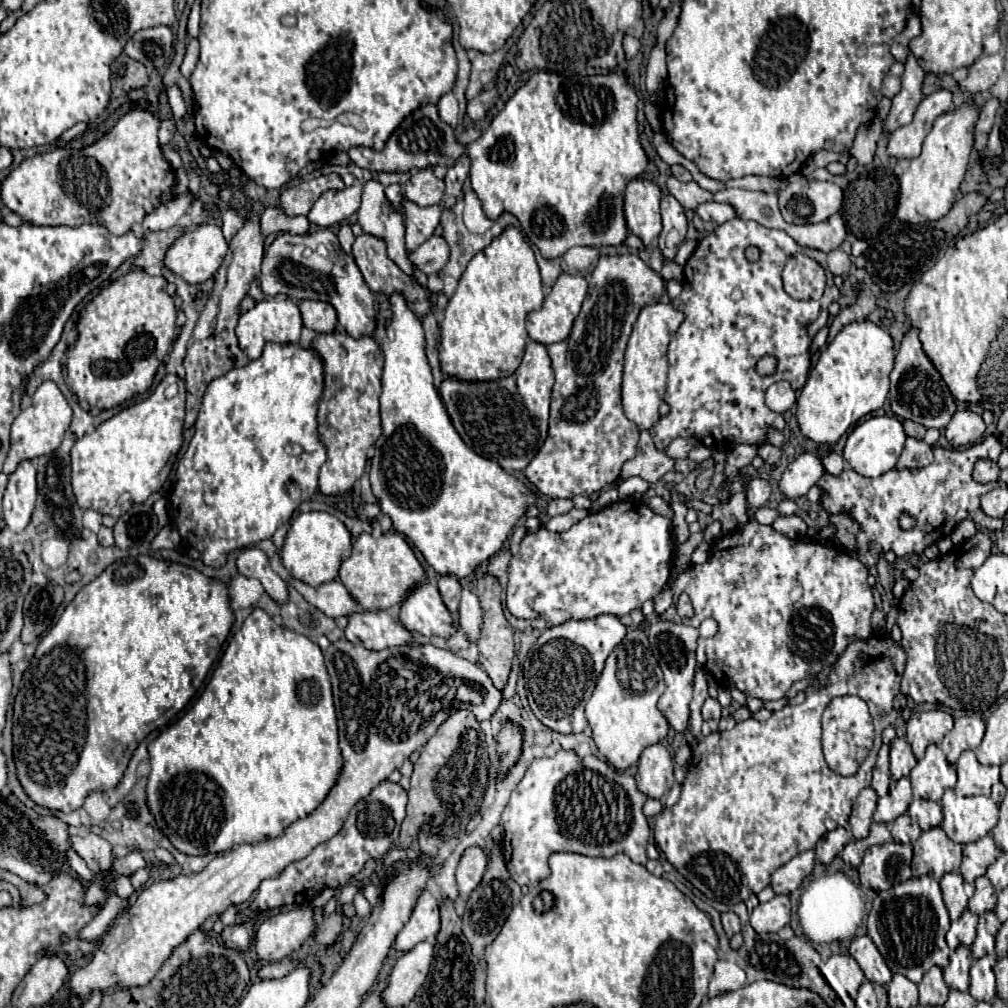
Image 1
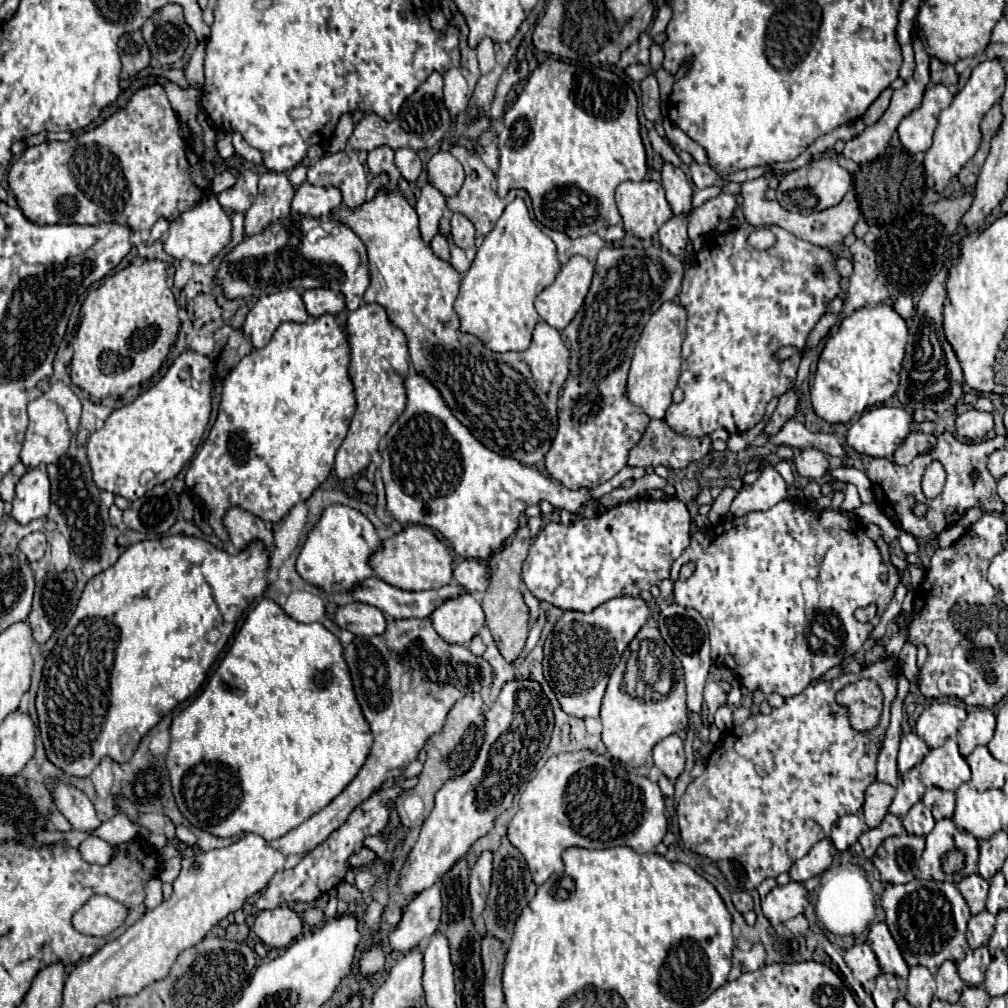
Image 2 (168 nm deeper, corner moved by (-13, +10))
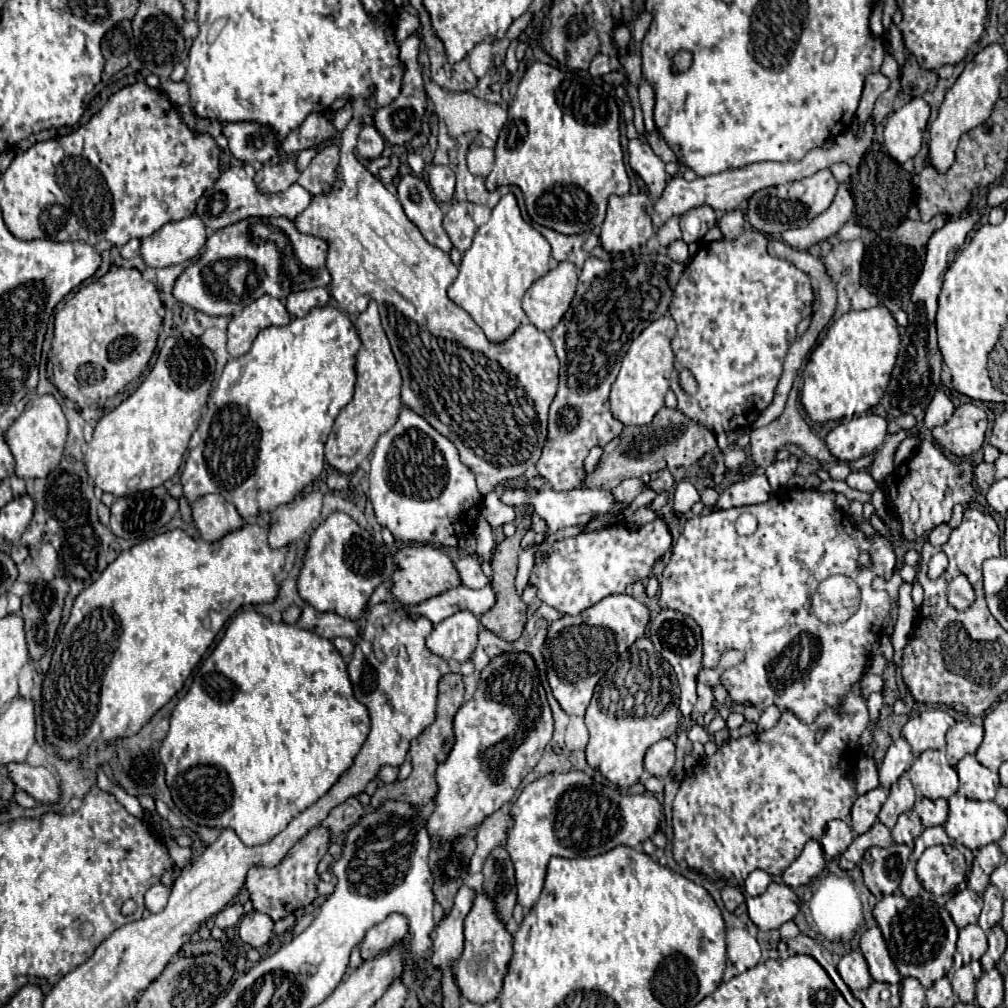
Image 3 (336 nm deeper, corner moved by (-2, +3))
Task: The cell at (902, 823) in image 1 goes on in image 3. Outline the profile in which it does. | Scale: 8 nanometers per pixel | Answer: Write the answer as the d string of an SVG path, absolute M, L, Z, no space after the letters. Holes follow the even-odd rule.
M908 811L898 817L896 827L892 829L891 834L896 843L911 846L922 831L924 831L924 825L920 817L914 811Z

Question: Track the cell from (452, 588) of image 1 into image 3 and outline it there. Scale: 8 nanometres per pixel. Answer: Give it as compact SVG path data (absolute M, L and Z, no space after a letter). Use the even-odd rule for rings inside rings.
M470 555L458 559L456 571L460 575L462 585L466 585L470 589L482 589L488 583L488 579L484 577L484 573L480 569L480 563L474 557L470 557Z

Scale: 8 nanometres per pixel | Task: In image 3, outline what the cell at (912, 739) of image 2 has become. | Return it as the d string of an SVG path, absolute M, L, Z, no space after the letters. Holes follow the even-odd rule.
M900 737L898 741L894 741L888 751L886 751L886 757L880 765L880 785L882 787L890 787L892 783L896 783L900 779L900 775L904 771L910 769L910 765L914 763L914 755L910 751L910 745L904 737Z

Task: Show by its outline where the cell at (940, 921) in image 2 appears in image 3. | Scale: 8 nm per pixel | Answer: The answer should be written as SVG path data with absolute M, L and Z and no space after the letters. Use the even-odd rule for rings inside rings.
M898 891L886 895L882 901L876 903L874 919L878 921L892 961L896 963L896 969L902 977L914 977L924 987L930 987L936 979L944 977L952 969L958 927L956 923L952 923L952 917L948 915L946 907L922 897L908 899Z

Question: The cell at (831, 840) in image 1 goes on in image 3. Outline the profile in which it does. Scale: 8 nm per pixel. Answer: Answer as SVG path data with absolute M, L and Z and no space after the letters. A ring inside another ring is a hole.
M834 819L828 823L828 827L820 839L820 845L824 849L824 855L828 859L832 859L832 857L842 855L846 851L846 847L852 843L852 839L854 839L852 827L840 819Z

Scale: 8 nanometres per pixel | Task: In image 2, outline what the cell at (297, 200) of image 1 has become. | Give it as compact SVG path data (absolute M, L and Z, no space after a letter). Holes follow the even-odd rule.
M341 150L337 154L323 156L309 166L307 182L315 186L335 186L343 192L343 198L351 208L363 204L367 188L367 172L357 160L357 150Z

